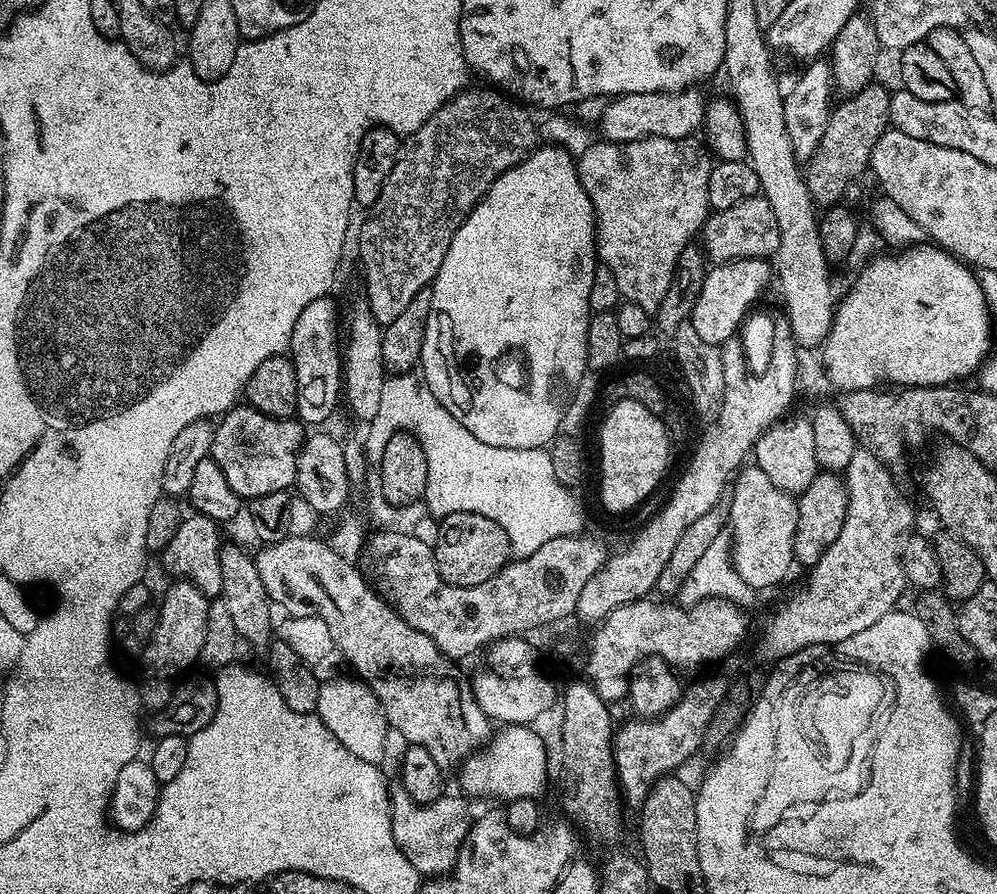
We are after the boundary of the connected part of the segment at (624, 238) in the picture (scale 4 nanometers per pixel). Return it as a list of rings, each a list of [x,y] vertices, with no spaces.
[[[647,136],[644,140],[631,140],[620,144],[593,142],[586,150],[586,154],[582,154],[576,160],[576,169],[578,170],[578,178],[582,182],[582,190],[586,190],[590,202],[594,206],[594,214],[596,215],[596,254],[599,263],[606,265],[614,273],[614,282],[618,282],[618,290],[625,301],[637,303],[638,306],[642,306],[644,310],[651,314],[655,314],[658,306],[662,306],[662,298],[666,298],[666,290],[670,290],[670,282],[674,278],[678,254],[682,254],[682,250],[688,244],[693,243],[694,237],[692,235],[695,232],[697,235],[703,229],[704,221],[710,215],[708,183],[710,182],[710,170],[714,160],[708,148],[699,139],[697,140],[696,138],[683,140],[682,138]]]

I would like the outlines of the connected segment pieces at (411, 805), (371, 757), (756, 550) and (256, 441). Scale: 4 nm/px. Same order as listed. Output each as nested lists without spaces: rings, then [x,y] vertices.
[[[399,786],[393,787],[390,795],[394,842],[398,850],[406,854],[410,866],[414,866],[414,870],[418,870],[424,878],[439,878],[451,872],[460,856],[460,847],[468,837],[470,815],[468,816],[467,802],[469,801],[460,794],[455,794],[456,796],[445,794],[430,804],[419,804]]]
[[[333,678],[321,683],[318,690],[318,706],[315,715],[320,717],[320,721],[354,754],[354,758],[362,758],[362,762],[370,762],[374,765],[381,763],[380,759],[384,756],[384,751],[388,748],[388,736],[390,737],[390,725],[384,712],[380,708],[378,698],[367,684],[359,679],[340,680]]]
[[[755,466],[741,467],[730,484],[732,504],[727,505],[730,535],[732,537],[732,561],[738,578],[754,590],[772,588],[780,584],[794,568],[794,530],[798,526],[797,497],[778,490],[766,474]]]
[[[237,406],[219,417],[214,428],[214,442],[210,459],[218,465],[222,474],[226,474],[226,482],[230,482],[230,490],[234,490],[234,494],[238,494],[245,501],[250,501],[262,494],[288,492],[295,485],[298,454],[305,439],[306,428],[299,419],[279,420],[262,414],[257,408]]]

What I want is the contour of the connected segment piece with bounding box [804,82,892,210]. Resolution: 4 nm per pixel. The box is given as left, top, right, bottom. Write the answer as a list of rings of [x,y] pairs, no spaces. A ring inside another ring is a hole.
[[[873,82],[851,93],[841,104],[839,101],[833,107],[826,122],[826,134],[822,134],[818,150],[814,150],[814,154],[806,161],[804,181],[808,184],[813,204],[824,210],[839,205],[848,187],[866,172],[875,143],[884,132],[889,131],[891,101],[889,89],[884,89],[879,82]]]

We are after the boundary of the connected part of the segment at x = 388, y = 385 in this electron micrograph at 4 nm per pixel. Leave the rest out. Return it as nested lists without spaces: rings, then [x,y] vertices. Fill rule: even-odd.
[[[392,374],[385,379],[382,386],[382,403],[378,406],[378,414],[370,422],[369,428],[372,428],[368,432],[369,438],[377,440],[377,442],[394,438],[396,432],[409,432],[411,436],[418,438],[418,442],[426,454],[426,460],[432,460],[432,464],[452,464],[452,480],[460,480],[460,484],[468,484],[468,500],[464,500],[464,504],[468,504],[468,512],[482,514],[494,522],[498,522],[498,526],[502,526],[502,530],[506,530],[506,538],[510,538],[513,557],[529,556],[534,554],[534,550],[538,550],[538,546],[542,546],[542,542],[550,542],[550,538],[558,538],[559,536],[575,536],[583,529],[580,527],[584,524],[584,516],[580,513],[580,508],[576,505],[575,498],[571,496],[573,493],[570,491],[570,488],[560,482],[557,475],[554,474],[551,454],[548,450],[544,448],[514,450],[513,448],[503,448],[502,446],[486,446],[486,442],[478,442],[478,438],[474,438],[474,434],[470,434],[470,430],[466,430],[466,426],[462,426],[462,422],[458,422],[458,418],[454,418],[450,414],[450,410],[446,410],[446,406],[442,406],[442,402],[438,402],[438,398],[434,398],[430,386],[424,383],[419,375]]]

